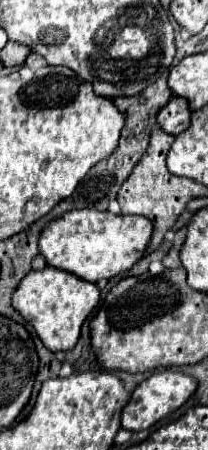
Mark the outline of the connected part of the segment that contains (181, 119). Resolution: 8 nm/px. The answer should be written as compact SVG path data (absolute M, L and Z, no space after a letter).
M172 97L166 107L160 109L158 113L158 125L170 133L170 135L180 135L184 129L190 127L190 117L192 111L188 107L188 101L184 97Z

